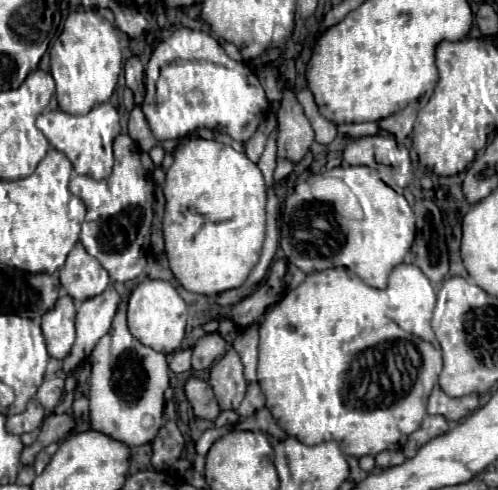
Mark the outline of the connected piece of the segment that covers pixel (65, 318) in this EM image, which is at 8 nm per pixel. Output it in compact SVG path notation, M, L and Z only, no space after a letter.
M68 295L58 297L54 309L42 315L42 331L50 357L64 359L68 355L74 343L74 317L76 305Z

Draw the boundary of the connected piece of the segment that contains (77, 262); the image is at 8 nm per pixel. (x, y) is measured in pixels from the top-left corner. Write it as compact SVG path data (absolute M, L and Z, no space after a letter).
M78 243L70 251L66 265L60 269L60 285L74 301L86 301L100 295L110 285L110 277L104 273L104 267Z

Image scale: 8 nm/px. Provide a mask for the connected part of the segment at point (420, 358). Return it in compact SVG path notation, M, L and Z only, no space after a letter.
M402 263L398 265L392 273L390 273L390 283L384 291L378 291L374 287L368 287L366 283L360 281L360 277L356 277L356 273L352 273L346 267L334 267L334 269L326 269L320 273L312 273L304 279L304 283L300 283L296 289L290 289L284 299L280 303L276 303L272 309L268 309L268 313L264 315L264 321L260 323L260 347L258 347L258 383L260 389L266 397L266 407L272 411L274 419L278 421L278 425L292 437L296 437L298 441L304 441L304 445L316 445L320 441L332 439L340 445L344 455L354 455L354 457L362 457L362 455L378 455L380 451L386 449L398 449L404 445L406 437L410 433L414 433L420 427L420 421L426 415L426 403L428 403L428 395L432 391L432 387L438 381L438 375L442 371L442 353L440 349L436 349L432 343L424 343L422 339L418 339L412 333L402 331L386 313L386 309L434 309L436 307L436 291L430 283L430 279L416 267L416 265L408 265Z

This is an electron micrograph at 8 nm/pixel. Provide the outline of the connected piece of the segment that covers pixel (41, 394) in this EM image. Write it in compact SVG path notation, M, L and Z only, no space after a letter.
M52 377L40 385L36 399L46 411L54 411L56 405L62 401L62 393L64 393L64 379Z

